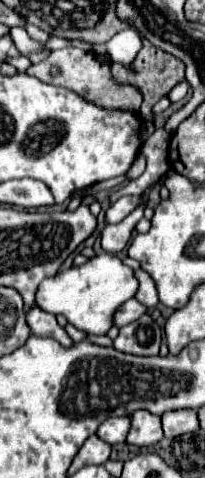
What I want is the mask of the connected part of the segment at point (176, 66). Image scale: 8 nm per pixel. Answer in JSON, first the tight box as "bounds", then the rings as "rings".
{"bounds":[112,41,184,123],"rings":[[[146,41],[146,55],[138,55],[136,71],[138,73],[130,73],[120,65],[112,65],[112,75],[116,81],[136,85],[144,93],[142,115],[152,123],[152,107],[162,95],[170,93],[170,89],[184,79],[184,65],[180,59],[164,53],[162,49],[156,49],[150,41]]]}

